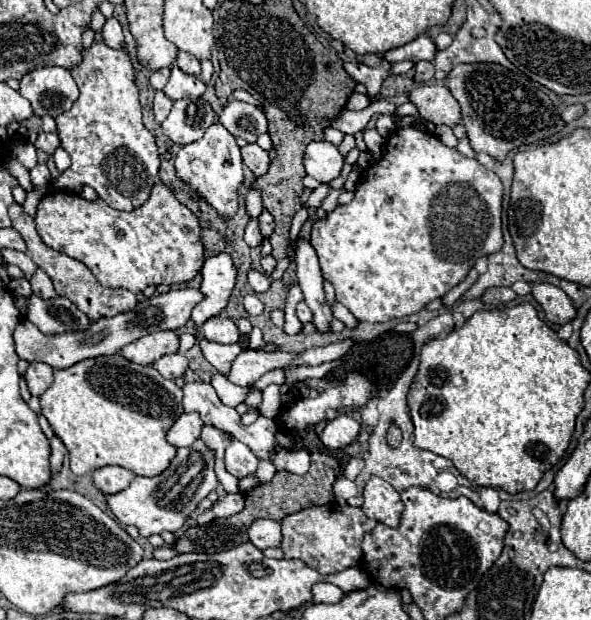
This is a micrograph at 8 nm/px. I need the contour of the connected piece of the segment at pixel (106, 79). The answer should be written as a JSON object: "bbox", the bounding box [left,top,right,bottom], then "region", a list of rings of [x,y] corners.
{"bbox":[53,41,161,211],"region":[[[97,41],[89,49],[83,49],[81,63],[69,71],[81,95],[69,111],[55,119],[57,135],[61,147],[71,157],[71,167],[61,173],[53,187],[81,193],[81,187],[89,185],[113,209],[133,211],[149,197],[161,159],[155,137],[141,119],[131,57],[125,47],[111,49],[105,41]]]}

